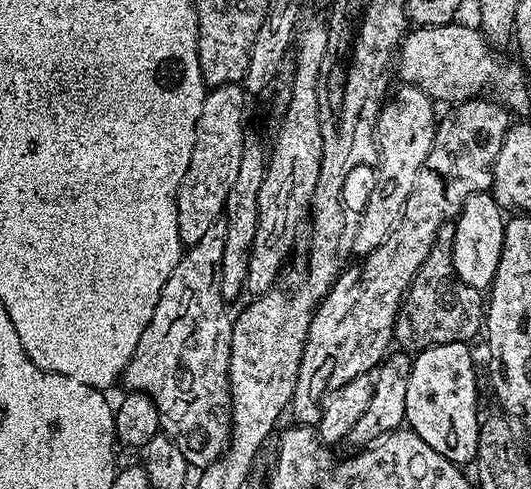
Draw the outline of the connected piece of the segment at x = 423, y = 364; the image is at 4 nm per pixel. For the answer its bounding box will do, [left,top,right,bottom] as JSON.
[404,342,482,468]

